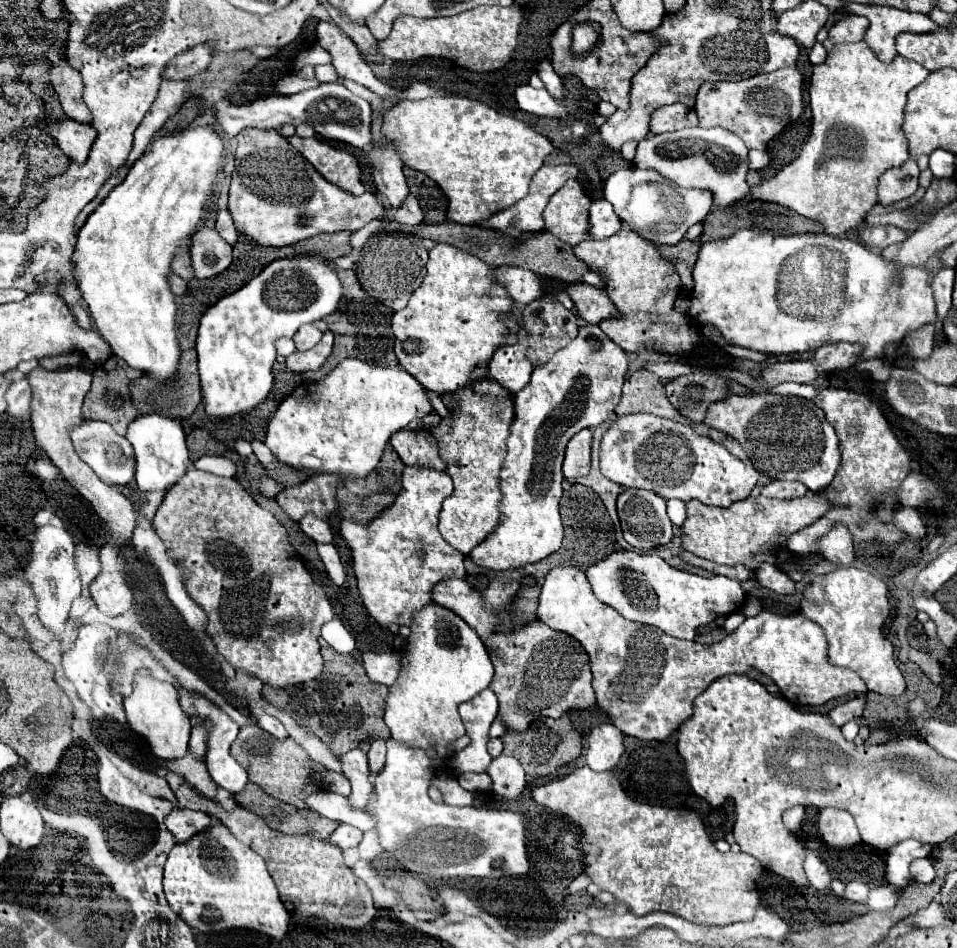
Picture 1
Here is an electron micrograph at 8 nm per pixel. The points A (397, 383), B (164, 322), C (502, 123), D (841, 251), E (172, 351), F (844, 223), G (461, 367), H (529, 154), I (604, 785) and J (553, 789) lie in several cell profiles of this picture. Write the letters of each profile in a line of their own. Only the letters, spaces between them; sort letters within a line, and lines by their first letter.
A
B E
C H
D
F
G
I J

